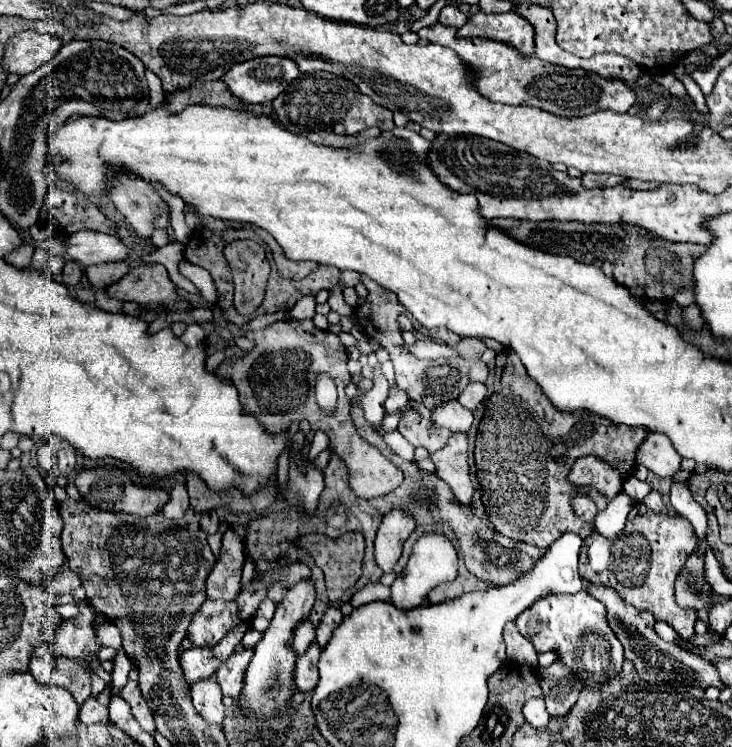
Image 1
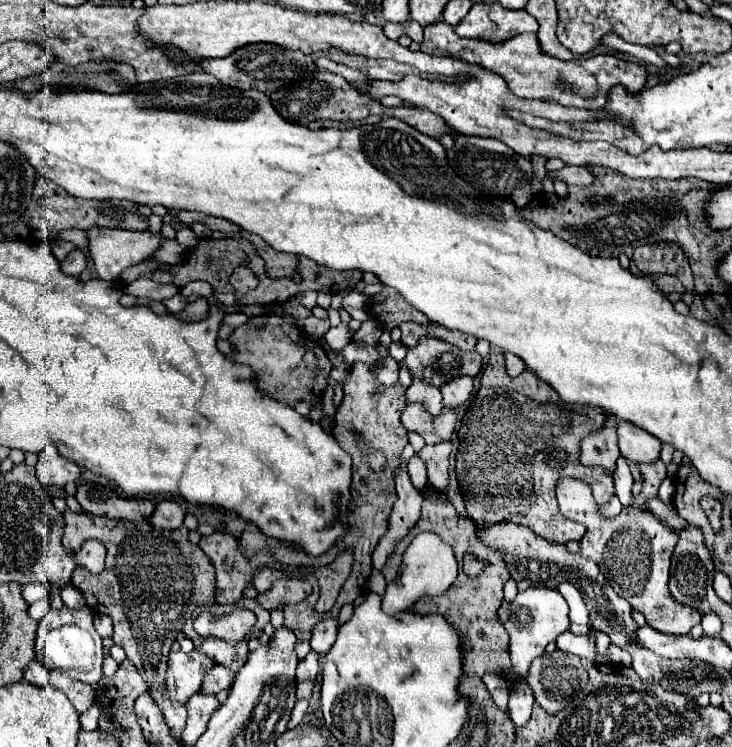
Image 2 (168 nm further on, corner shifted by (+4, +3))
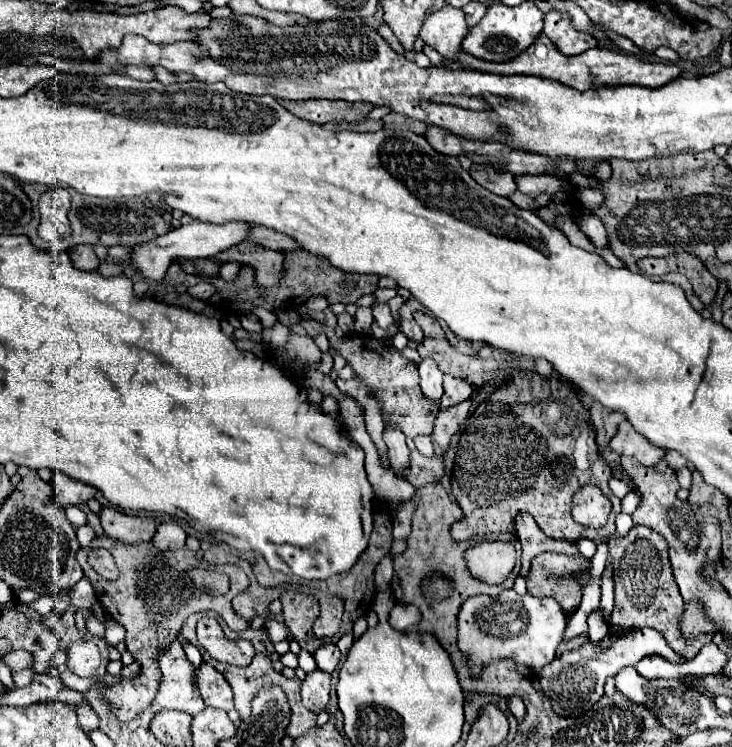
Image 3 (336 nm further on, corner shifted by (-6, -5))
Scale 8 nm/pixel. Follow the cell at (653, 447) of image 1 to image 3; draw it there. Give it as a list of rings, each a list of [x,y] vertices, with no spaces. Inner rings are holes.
[[[627,420],[619,424],[619,430],[611,440],[611,450],[621,456],[633,456],[643,466],[655,466],[659,460],[665,458],[665,450],[653,446],[643,434],[635,432],[635,428]]]

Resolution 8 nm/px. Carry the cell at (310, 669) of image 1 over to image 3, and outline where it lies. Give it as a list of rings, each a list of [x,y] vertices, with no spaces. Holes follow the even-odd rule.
[[[323,670],[309,672],[301,686],[303,706],[309,708],[311,712],[319,714],[329,702],[329,690],[331,690],[331,674],[327,674]]]

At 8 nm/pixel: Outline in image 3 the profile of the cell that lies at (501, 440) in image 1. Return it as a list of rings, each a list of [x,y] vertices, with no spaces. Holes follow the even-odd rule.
[[[513,370],[513,378],[499,384],[495,392],[489,394],[489,398],[475,408],[459,436],[459,450],[453,466],[451,484],[453,496],[463,510],[463,518],[451,528],[451,534],[457,538],[457,542],[465,542],[477,534],[509,532],[513,528],[513,518],[519,512],[529,512],[539,528],[551,538],[569,542],[579,542],[581,538],[587,538],[595,544],[601,544],[607,540],[609,534],[615,532],[615,516],[621,512],[621,500],[611,492],[607,484],[611,476],[613,472],[595,444],[595,430],[591,424],[589,406],[581,400],[579,392],[565,382],[547,382],[547,378],[539,374]],[[573,482],[577,482],[579,486],[595,484],[613,502],[613,512],[603,526],[603,532],[579,526],[571,518]]]

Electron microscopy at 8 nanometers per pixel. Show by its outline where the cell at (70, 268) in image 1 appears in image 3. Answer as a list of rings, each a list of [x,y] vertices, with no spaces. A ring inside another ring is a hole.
[[[75,246],[71,252],[71,262],[75,268],[83,270],[83,272],[93,272],[99,266],[99,258],[93,254],[91,246]]]

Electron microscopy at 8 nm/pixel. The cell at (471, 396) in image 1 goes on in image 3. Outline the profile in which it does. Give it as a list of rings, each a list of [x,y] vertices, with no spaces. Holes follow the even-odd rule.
[[[451,376],[443,378],[443,388],[445,388],[445,394],[439,402],[441,408],[449,408],[449,406],[455,406],[463,400],[469,400],[471,394],[475,392],[475,388],[469,382],[463,382],[463,380],[451,378]]]

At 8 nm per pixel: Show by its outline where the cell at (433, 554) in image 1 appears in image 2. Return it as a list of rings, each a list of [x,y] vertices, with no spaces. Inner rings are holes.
[[[421,532],[413,538],[413,542],[405,552],[397,580],[391,582],[383,594],[383,610],[389,616],[397,612],[407,612],[423,596],[441,596],[455,582],[455,578],[457,578],[457,560],[449,544],[441,542],[441,538],[433,532]]]

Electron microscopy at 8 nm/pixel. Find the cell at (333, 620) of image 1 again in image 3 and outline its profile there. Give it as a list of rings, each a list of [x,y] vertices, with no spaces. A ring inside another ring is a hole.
[[[327,642],[323,646],[319,646],[319,650],[315,652],[315,660],[317,660],[317,666],[323,670],[323,672],[333,672],[341,660],[341,652],[339,648],[333,644],[333,642]]]

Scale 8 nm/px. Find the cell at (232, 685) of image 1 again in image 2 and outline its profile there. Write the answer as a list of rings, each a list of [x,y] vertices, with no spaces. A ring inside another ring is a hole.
[[[217,664],[205,674],[201,690],[203,690],[203,694],[213,694],[215,696],[221,690],[227,690],[231,686],[231,682],[233,682],[233,672],[229,668]]]

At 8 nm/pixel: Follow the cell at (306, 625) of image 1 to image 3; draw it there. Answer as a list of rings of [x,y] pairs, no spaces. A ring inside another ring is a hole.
[[[301,650],[298,655],[298,666],[303,668],[305,672],[313,672],[313,670],[317,670],[317,662],[315,662],[315,658],[313,654],[305,650]]]

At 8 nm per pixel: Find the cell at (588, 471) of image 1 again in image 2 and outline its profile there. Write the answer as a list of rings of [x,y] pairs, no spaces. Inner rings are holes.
[[[607,416],[603,428],[583,438],[581,462],[585,466],[603,466],[609,472],[613,472],[617,458],[619,458],[619,450],[617,450],[615,418]]]

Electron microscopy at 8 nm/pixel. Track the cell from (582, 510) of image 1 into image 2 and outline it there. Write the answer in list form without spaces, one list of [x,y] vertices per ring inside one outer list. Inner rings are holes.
[[[560,478],[557,482],[557,501],[559,510],[563,516],[573,521],[583,524],[587,528],[587,534],[583,538],[587,538],[587,544],[597,544],[597,564],[601,566],[601,572],[607,576],[609,584],[613,586],[613,590],[625,598],[631,608],[639,610],[647,624],[663,634],[689,634],[689,630],[697,624],[701,624],[701,614],[689,606],[681,606],[667,588],[667,580],[669,580],[669,560],[673,554],[673,548],[677,544],[677,534],[673,530],[669,530],[665,524],[657,522],[657,518],[653,514],[645,514],[641,510],[635,508],[623,508],[619,516],[607,520],[599,514],[599,505],[595,502],[591,486],[587,482],[581,482],[577,478]]]

